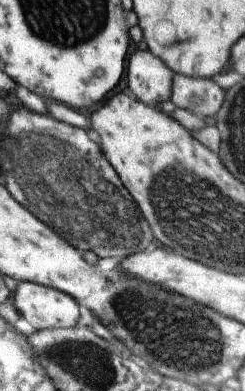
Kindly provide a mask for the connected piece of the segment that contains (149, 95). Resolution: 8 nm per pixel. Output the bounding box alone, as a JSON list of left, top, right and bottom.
[126,50,174,107]

